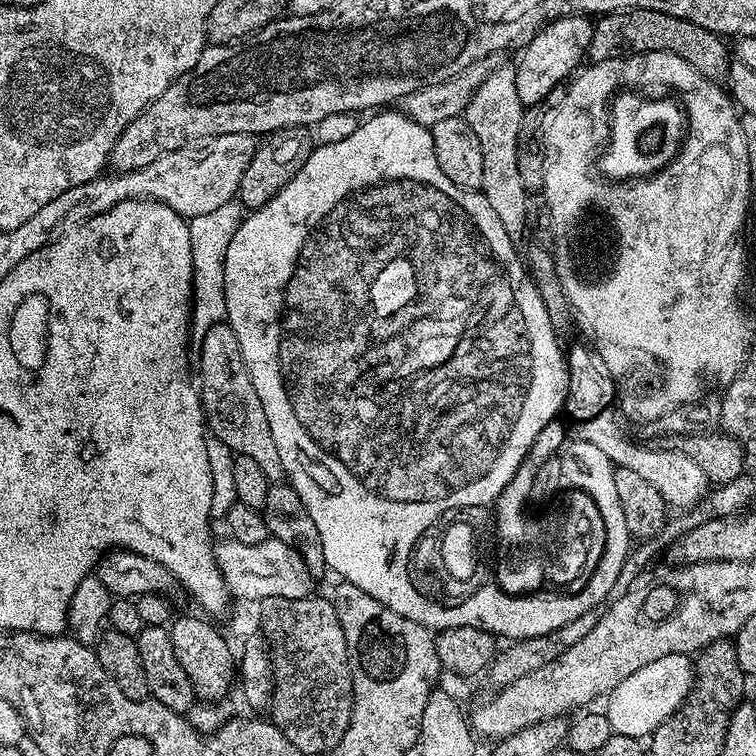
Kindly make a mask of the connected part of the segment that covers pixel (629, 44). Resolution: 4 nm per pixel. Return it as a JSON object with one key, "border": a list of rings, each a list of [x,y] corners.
{"border":[[[658,10],[610,12],[595,21],[587,59],[597,64],[603,60],[618,60],[629,54],[669,52],[690,62],[702,78],[724,82],[728,79],[730,63],[730,48],[724,44],[727,44],[725,37],[706,30],[706,26],[694,26],[694,22],[674,18],[674,14],[658,14]]]}

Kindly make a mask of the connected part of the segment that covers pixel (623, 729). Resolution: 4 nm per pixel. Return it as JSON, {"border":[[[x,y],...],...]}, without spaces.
{"border":[[[666,654],[666,658],[658,658],[626,677],[606,700],[606,715],[613,733],[618,736],[650,737],[656,728],[683,706],[692,689],[693,677],[693,657],[682,654]]]}

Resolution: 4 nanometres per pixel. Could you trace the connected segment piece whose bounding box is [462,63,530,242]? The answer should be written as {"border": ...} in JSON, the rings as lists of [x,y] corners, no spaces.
{"border":[[[511,63],[504,64],[501,68],[493,67],[488,76],[481,84],[476,87],[470,102],[465,106],[462,113],[465,122],[478,134],[478,142],[482,146],[482,182],[484,197],[494,206],[494,214],[498,214],[498,219],[502,226],[506,226],[506,234],[510,234],[513,242],[520,242],[524,236],[524,231],[529,231],[530,216],[528,220],[528,196],[529,188],[524,185],[520,177],[520,154],[522,145],[520,145],[520,131],[524,128],[524,112],[526,105],[518,98],[518,86],[516,85],[516,70]]]}

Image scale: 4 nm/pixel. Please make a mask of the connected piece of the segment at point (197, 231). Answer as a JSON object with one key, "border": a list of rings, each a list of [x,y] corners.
{"border":[[[239,203],[217,206],[206,214],[198,214],[188,220],[190,230],[190,250],[192,251],[192,318],[190,328],[193,333],[209,332],[216,324],[225,323],[226,310],[226,250],[238,226],[244,221],[246,212]]]}

